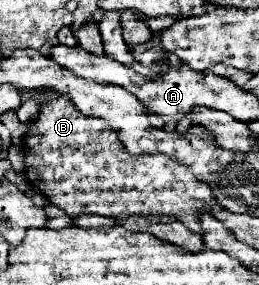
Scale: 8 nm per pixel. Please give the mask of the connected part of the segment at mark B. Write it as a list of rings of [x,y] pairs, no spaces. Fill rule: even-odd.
[[[51,97],[41,101],[39,105],[41,113],[39,119],[33,121],[29,127],[23,143],[23,155],[27,165],[27,179],[41,195],[47,197],[47,201],[63,209],[71,219],[81,213],[95,213],[105,217],[173,215],[175,219],[181,219],[181,223],[191,231],[201,233],[197,215],[203,213],[203,203],[215,203],[215,199],[211,195],[211,189],[201,179],[197,179],[187,165],[171,159],[169,155],[129,155],[125,147],[121,147],[121,141],[117,139],[117,133],[113,129],[101,129],[99,119],[81,115],[65,97]],[[35,125],[37,131],[43,133],[41,151],[35,149]]]

